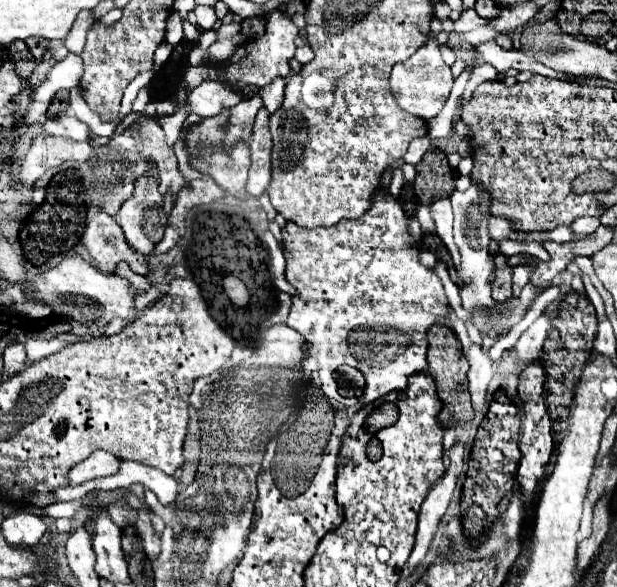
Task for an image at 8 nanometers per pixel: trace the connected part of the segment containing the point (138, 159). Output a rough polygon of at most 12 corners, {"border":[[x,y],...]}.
{"border":[[141,116],[81,164],[85,204],[115,216],[133,180],[159,168],[173,200],[185,180],[157,118]]}

